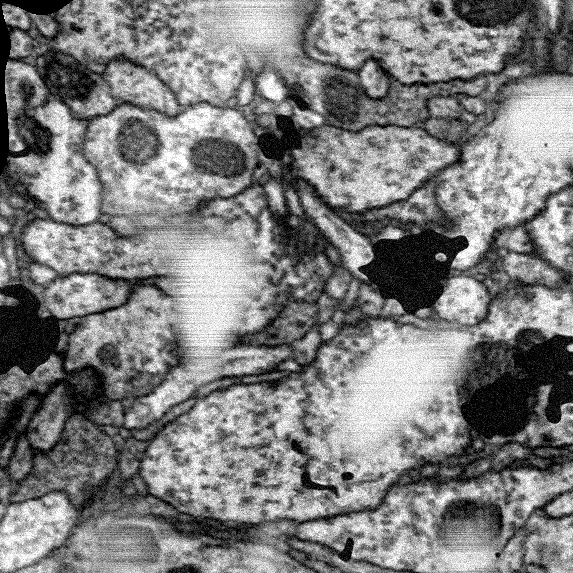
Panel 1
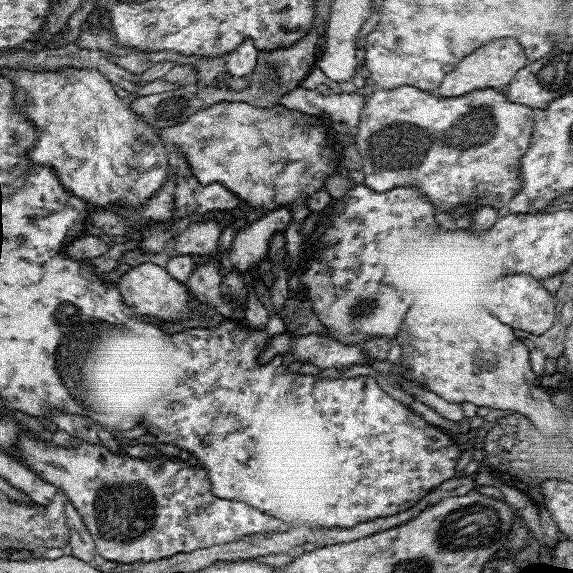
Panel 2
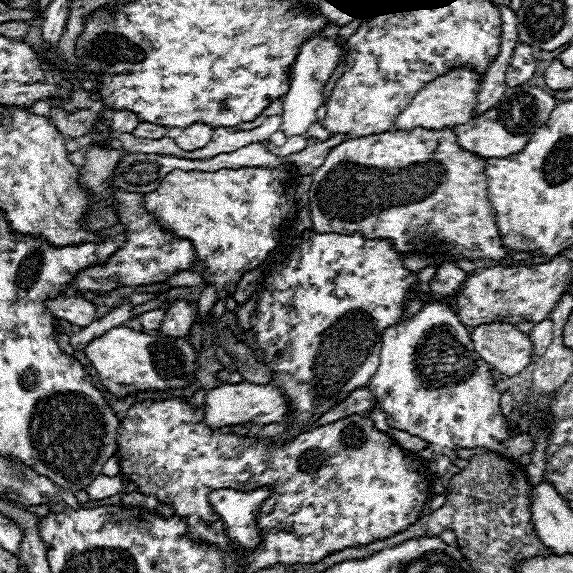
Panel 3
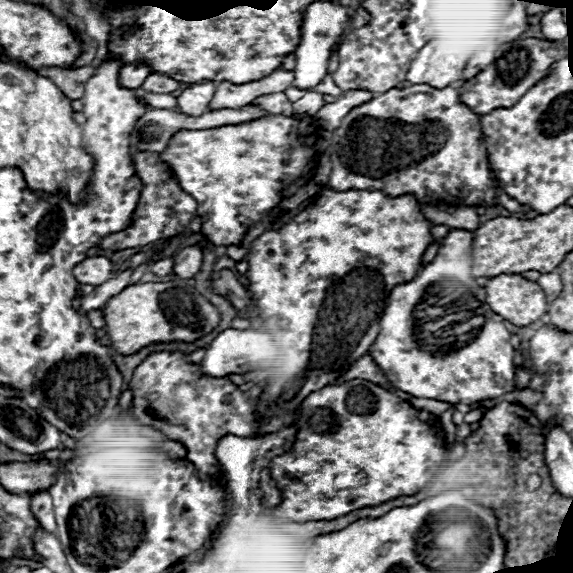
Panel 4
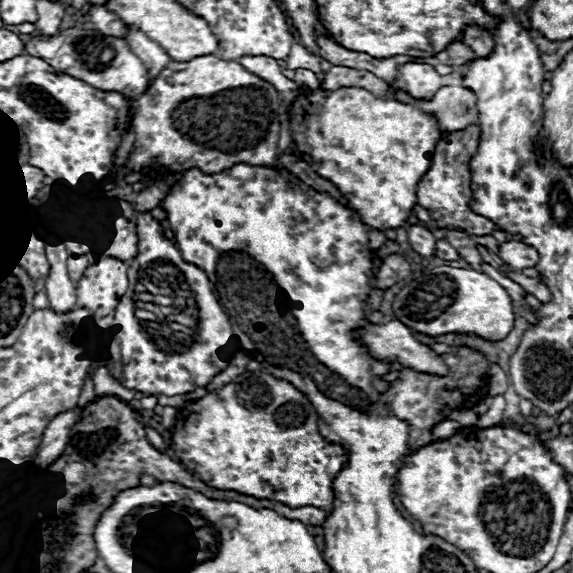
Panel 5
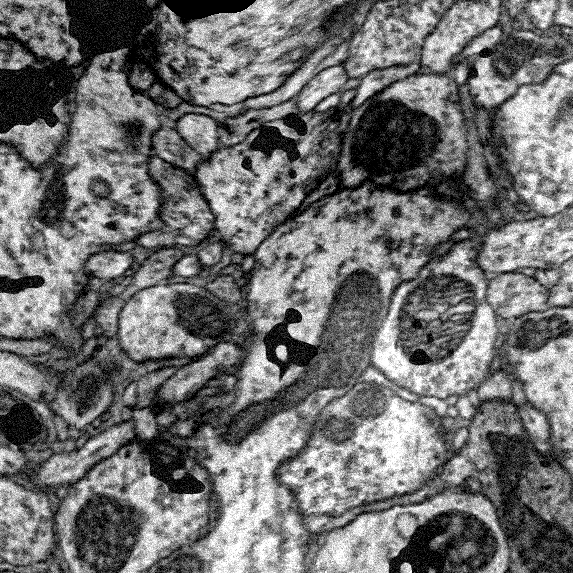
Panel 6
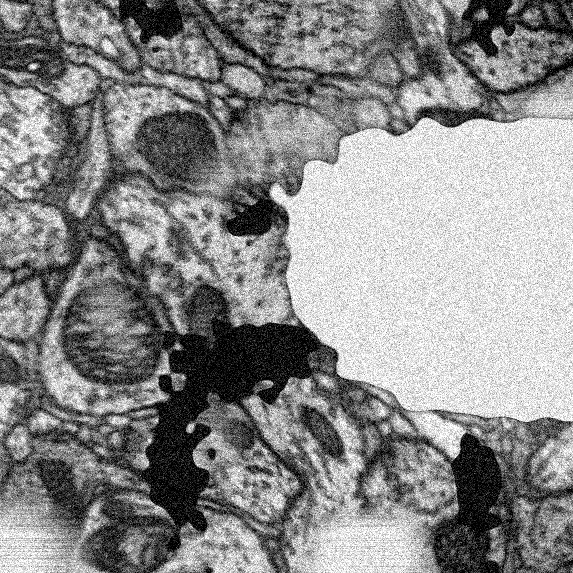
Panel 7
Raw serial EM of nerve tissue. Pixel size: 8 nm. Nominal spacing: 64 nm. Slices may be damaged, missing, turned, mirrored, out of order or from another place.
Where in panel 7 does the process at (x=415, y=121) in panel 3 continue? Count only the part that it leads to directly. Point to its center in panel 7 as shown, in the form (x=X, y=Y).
(x=80, y=22)

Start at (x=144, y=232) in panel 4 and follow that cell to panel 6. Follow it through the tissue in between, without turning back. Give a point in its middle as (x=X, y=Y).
(x=188, y=216)

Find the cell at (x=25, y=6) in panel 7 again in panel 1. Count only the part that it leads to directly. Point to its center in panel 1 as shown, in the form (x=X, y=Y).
(x=18, y=45)

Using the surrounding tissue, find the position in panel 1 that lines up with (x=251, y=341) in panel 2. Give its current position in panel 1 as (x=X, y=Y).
(x=357, y=341)

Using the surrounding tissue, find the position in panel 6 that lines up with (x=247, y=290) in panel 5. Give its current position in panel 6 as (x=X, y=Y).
(x=355, y=307)

